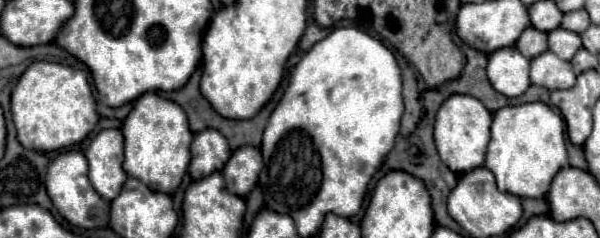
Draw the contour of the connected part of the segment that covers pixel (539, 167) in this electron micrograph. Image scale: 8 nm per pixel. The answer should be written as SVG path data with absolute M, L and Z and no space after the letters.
M523 103L501 107L493 113L491 141L485 155L485 167L495 173L499 191L517 197L545 197L555 173L567 163L565 123L545 103Z

